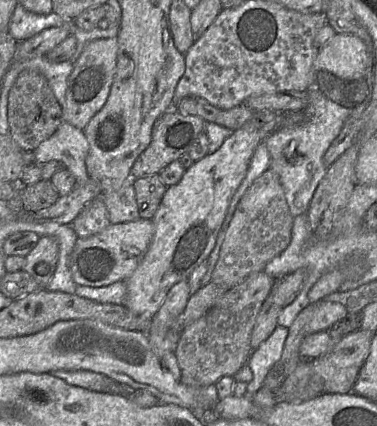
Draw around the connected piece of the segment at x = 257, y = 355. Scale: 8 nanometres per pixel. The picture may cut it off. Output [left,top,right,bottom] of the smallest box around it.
[246,325,289,397]

